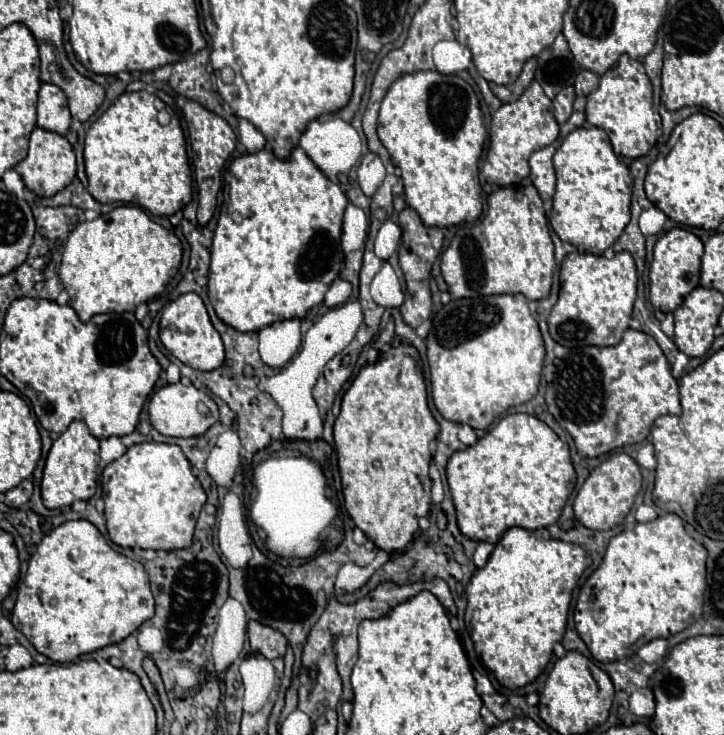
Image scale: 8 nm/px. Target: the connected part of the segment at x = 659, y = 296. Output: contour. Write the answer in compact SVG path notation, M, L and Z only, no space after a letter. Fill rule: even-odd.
M673 228L663 234L653 248L653 262L649 268L649 300L661 312L673 312L683 298L699 286L703 242L685 228Z

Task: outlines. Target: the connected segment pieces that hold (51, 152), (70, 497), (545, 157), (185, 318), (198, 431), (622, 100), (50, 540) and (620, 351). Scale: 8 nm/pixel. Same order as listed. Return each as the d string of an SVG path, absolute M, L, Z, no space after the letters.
M37 126L29 138L29 154L25 160L21 160L15 166L15 170L19 170L25 186L29 190L33 190L36 195L42 194L38 195L40 197L53 196L59 190L63 190L65 186L69 186L71 180L75 178L75 152L65 136Z
M71 422L71 426L59 434L53 442L43 470L41 496L49 510L71 506L75 500L89 500L97 492L97 468L99 468L99 440L89 432L85 422Z
M547 146L543 150L533 152L529 158L529 168L531 168L529 178L535 184L535 188L543 200L547 200L555 194L555 170L551 164L553 154L555 154L555 148Z
M181 294L177 300L173 300L161 316L159 324L159 334L163 346L183 364L195 368L195 370L215 370L223 364L225 360L225 350L223 350L223 340L219 332L213 328L211 318L207 314L207 308L203 300L195 294Z
M177 382L177 384L167 384L153 394L149 402L149 418L153 428L163 436L191 438L205 434L207 428L211 428L219 420L219 409L203 390L197 390L193 384L183 386L181 382Z
M621 56L619 62L601 76L599 88L586 98L586 122L603 128L619 158L641 158L657 142L662 127L661 117L653 106L653 88L639 60Z
M71 520L53 528L39 542L35 554L28 561L28 570L22 582L24 586L19 586L11 622L21 634L25 634L37 652L55 662L71 662L81 654L117 644L155 612L153 592L143 564L115 552L89 520Z
M631 328L625 330L623 340L617 346L575 348L565 358L561 358L555 378L547 386L545 402L557 424L573 436L577 452L589 458L609 454L611 450L627 444L639 444L649 436L649 430L657 416L681 412L677 380L671 374L663 350L653 340L653 336Z

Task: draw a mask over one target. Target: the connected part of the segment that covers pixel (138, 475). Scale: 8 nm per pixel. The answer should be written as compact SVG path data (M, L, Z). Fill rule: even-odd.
M161 442L131 446L121 458L103 468L101 488L113 544L151 550L181 550L191 546L197 516L207 502L207 494L179 446Z

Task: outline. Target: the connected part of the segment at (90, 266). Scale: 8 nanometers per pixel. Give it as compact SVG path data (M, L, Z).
M119 206L109 214L103 214L91 222L81 222L69 234L63 250L58 276L71 298L71 308L83 322L89 322L101 312L129 312L139 304L149 302L175 278L181 266L181 242L179 238L153 222L139 206Z

